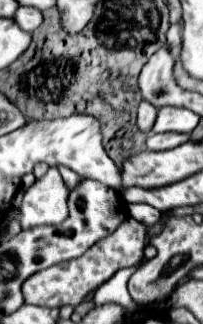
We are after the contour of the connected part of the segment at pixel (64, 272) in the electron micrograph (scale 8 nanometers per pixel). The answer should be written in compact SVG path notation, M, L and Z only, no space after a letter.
M128 216L110 236L98 240L90 248L90 252L86 252L84 256L80 256L76 260L54 264L54 266L46 268L46 270L40 270L40 272L32 274L22 284L22 294L24 294L26 304L44 306L44 308L62 308L62 306L76 308L78 304L84 302L84 298L90 292L98 290L118 270L142 264L144 262L146 238L148 238L148 226L142 224L142 222L138 222L138 220L134 220L132 216Z

